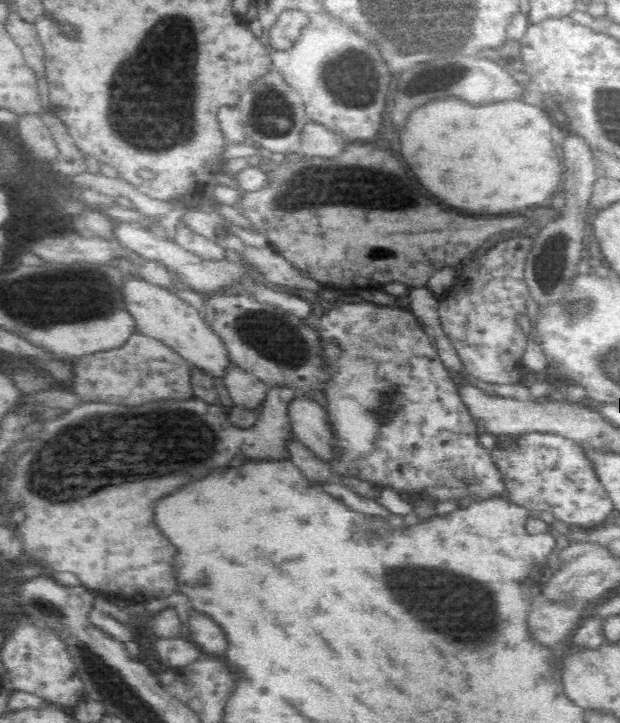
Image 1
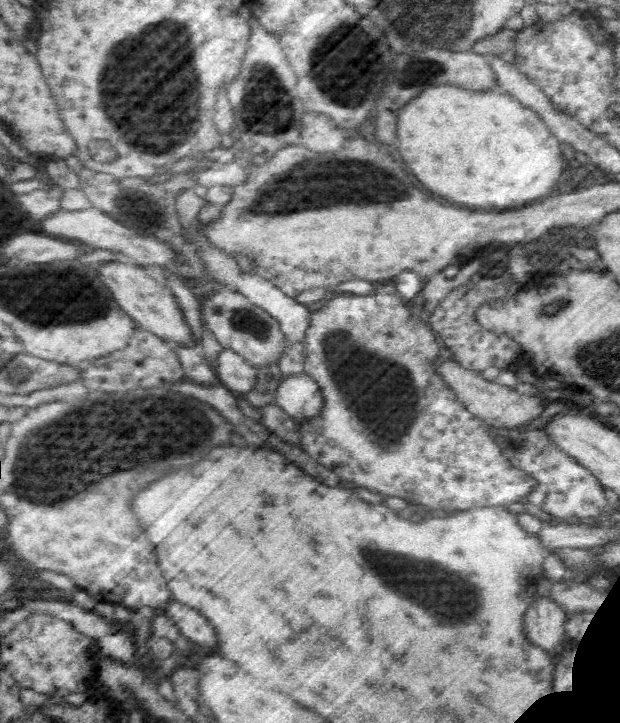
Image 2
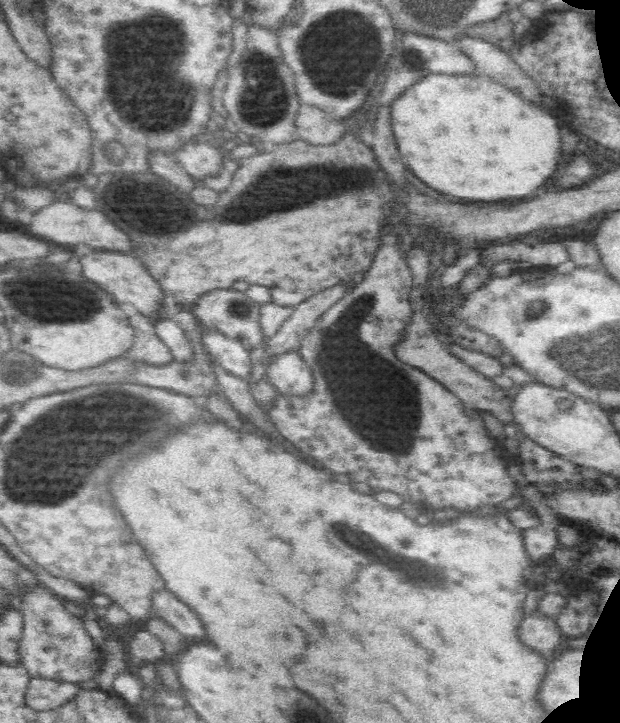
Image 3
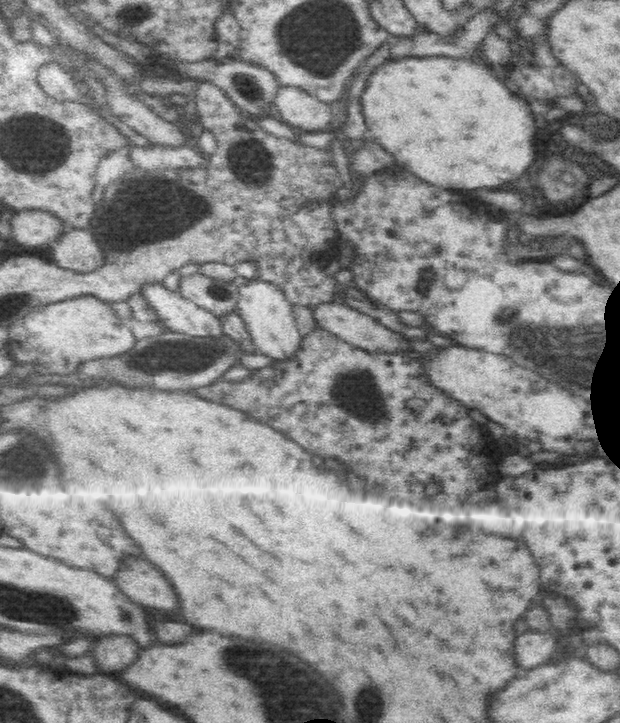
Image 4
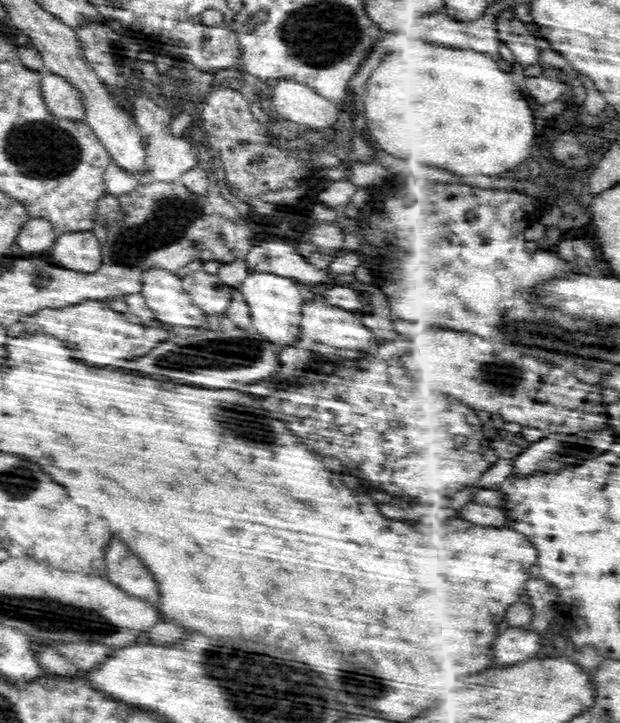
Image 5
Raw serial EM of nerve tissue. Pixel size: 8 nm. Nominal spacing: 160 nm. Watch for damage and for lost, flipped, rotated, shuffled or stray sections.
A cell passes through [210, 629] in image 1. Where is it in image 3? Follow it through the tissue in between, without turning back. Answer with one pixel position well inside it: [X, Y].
[166, 606]

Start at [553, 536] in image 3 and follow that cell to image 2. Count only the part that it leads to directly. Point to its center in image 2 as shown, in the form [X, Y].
[552, 536]

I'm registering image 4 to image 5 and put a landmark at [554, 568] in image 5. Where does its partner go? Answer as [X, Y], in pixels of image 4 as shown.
[561, 576]

